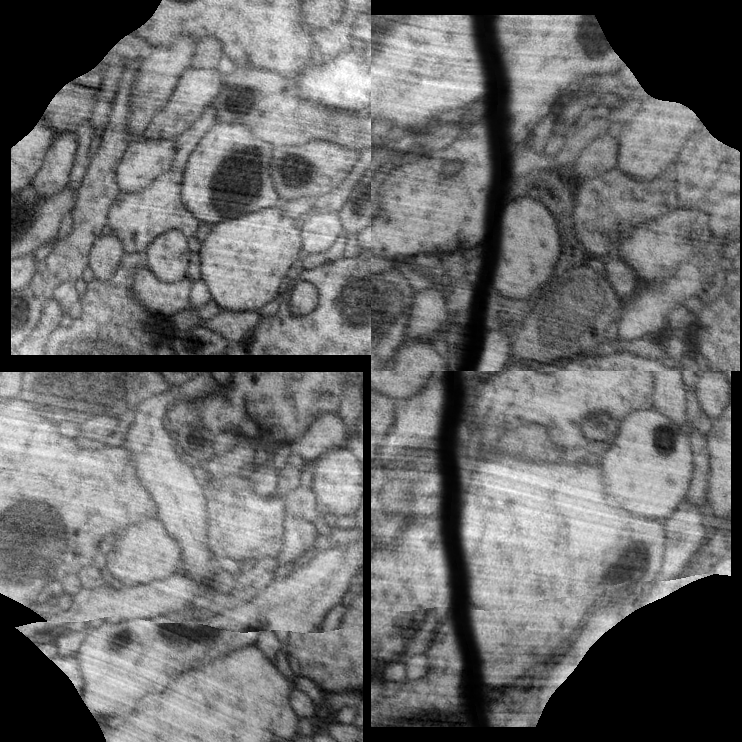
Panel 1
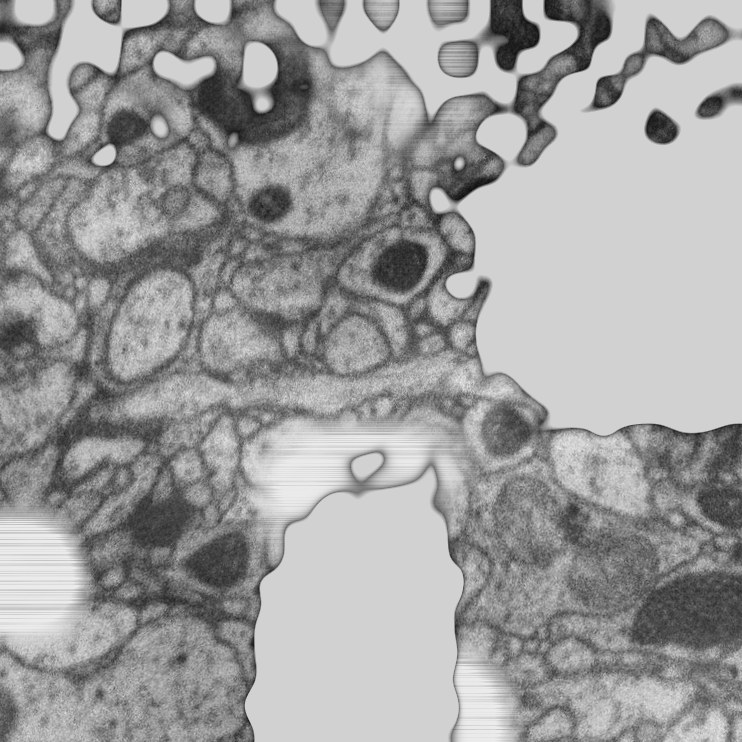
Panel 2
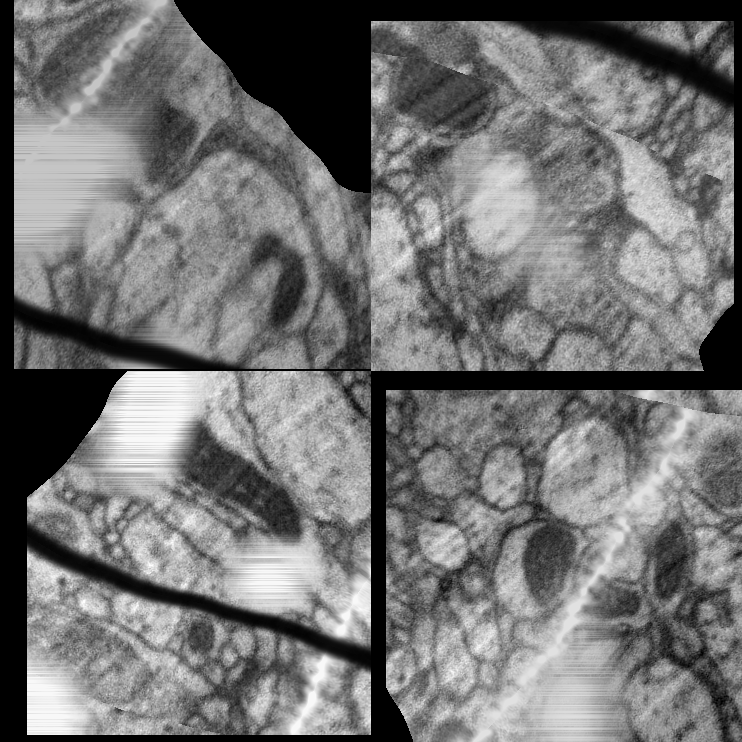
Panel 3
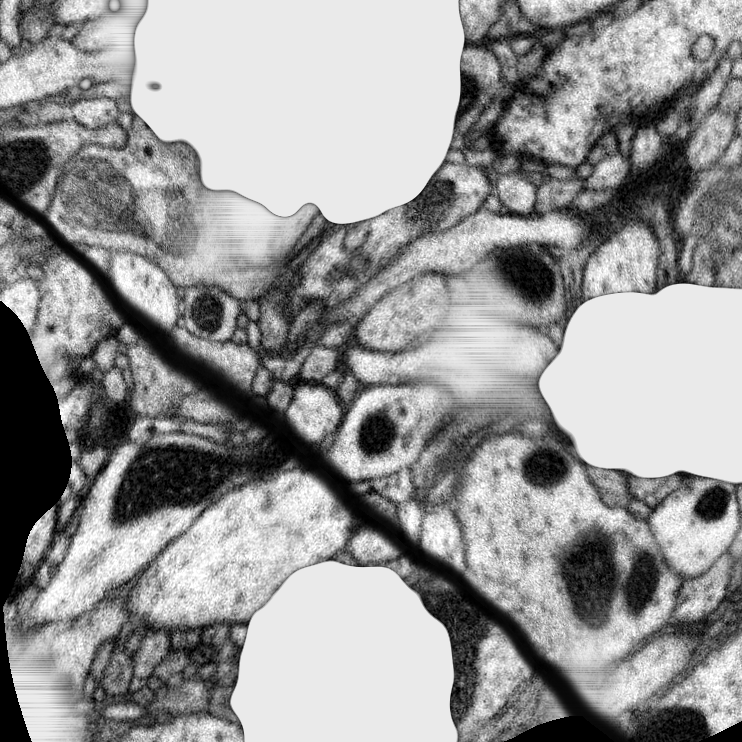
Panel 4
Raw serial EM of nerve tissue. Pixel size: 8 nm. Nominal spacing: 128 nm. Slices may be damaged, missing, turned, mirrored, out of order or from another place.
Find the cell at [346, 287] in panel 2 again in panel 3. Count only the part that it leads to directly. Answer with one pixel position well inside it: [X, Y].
[208, 446]

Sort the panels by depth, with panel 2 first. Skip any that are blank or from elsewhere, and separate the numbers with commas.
2, 4, 3, 1

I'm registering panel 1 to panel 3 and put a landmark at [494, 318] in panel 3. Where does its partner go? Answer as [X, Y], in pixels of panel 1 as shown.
[555, 163]

